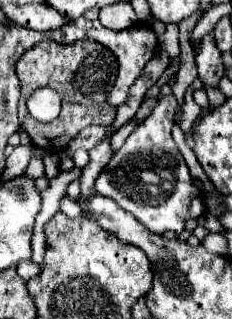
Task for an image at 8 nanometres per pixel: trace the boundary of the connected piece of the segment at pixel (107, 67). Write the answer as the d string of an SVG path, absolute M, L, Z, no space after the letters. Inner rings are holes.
M41 40L37 46L33 46L29 52L25 52L17 62L17 76L21 82L21 100L19 100L19 122L25 132L29 132L31 142L35 148L47 150L47 152L63 152L67 144L77 138L77 134L91 126L111 126L117 114L115 106L105 104L107 92L115 84L117 76L117 60L115 54L101 46L99 42L77 42L77 44L57 44L51 40ZM37 88L53 88L61 96L61 114L55 120L55 124L43 124L29 116L27 108L23 108L25 98L29 98L31 92Z

